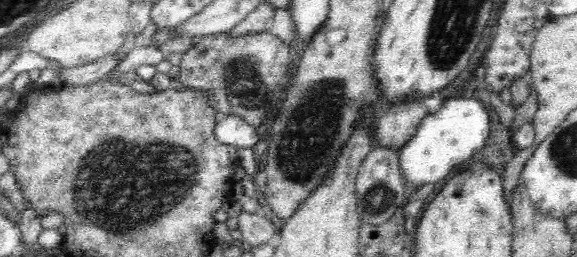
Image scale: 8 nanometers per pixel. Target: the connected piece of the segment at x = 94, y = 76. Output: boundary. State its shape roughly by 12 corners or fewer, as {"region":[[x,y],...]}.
{"region":[[119,48],[85,66],[63,68],[62,84],[85,86],[121,63]]}

